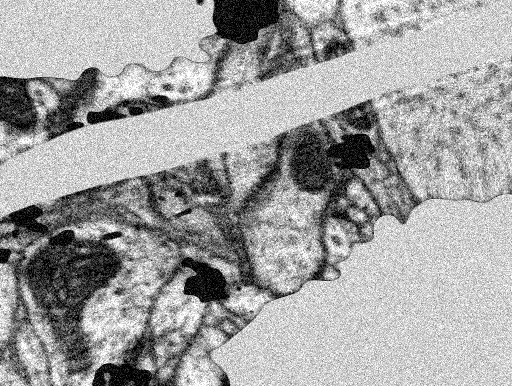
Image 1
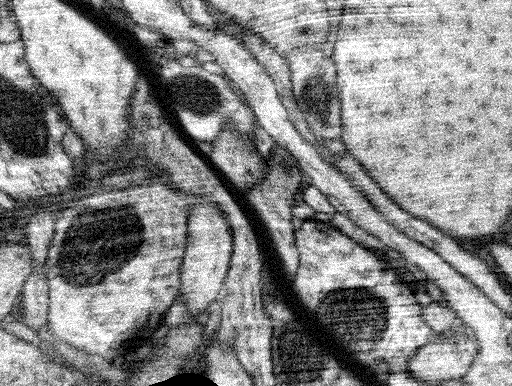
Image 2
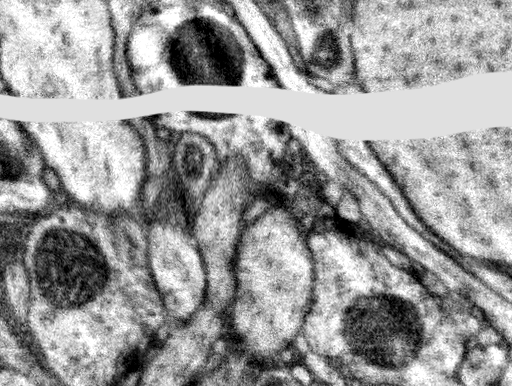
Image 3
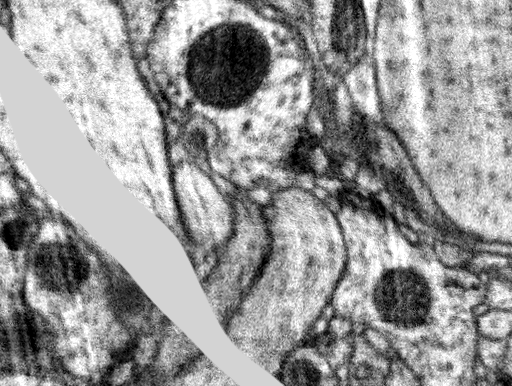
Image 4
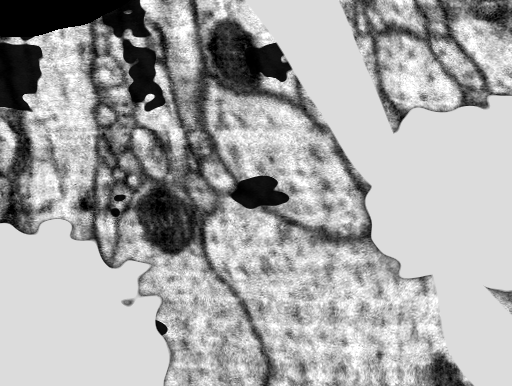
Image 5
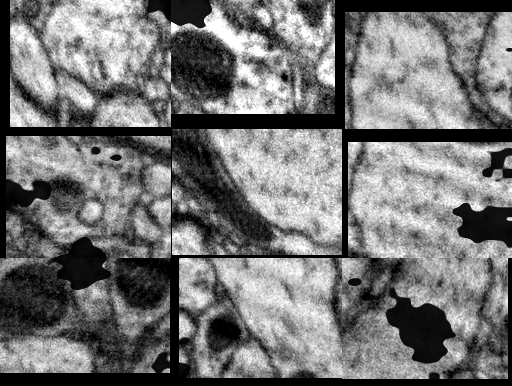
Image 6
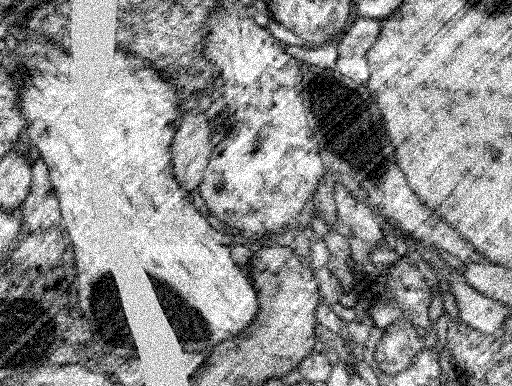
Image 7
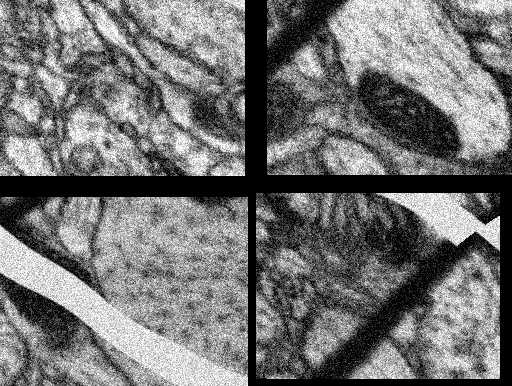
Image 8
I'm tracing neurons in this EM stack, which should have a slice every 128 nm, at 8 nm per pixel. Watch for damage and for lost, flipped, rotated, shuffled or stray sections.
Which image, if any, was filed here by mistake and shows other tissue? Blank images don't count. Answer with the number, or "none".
5

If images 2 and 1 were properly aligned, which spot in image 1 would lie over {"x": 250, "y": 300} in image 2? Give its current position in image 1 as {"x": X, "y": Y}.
{"x": 233, "y": 321}

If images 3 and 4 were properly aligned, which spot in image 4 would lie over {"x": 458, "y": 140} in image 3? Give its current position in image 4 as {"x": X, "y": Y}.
{"x": 469, "y": 97}

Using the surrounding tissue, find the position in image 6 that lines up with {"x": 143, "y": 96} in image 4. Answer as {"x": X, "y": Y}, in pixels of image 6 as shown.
{"x": 470, "y": 123}

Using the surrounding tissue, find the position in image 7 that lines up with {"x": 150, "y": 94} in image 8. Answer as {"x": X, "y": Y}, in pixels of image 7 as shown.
{"x": 447, "y": 298}

